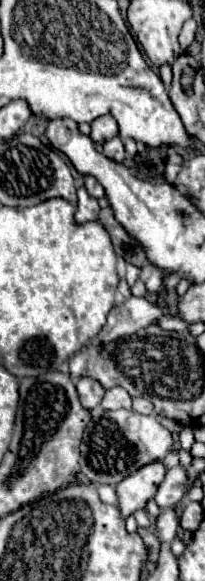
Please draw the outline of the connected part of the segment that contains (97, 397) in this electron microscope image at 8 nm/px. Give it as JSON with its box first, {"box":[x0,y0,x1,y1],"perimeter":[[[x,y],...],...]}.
{"box":[76,376,106,410],"perimeter":[[[86,376],[76,382],[76,390],[78,390],[78,394],[80,394],[82,406],[86,406],[88,410],[96,408],[96,406],[102,402],[102,396],[104,396],[104,392],[106,392],[98,380],[86,378]]]}

